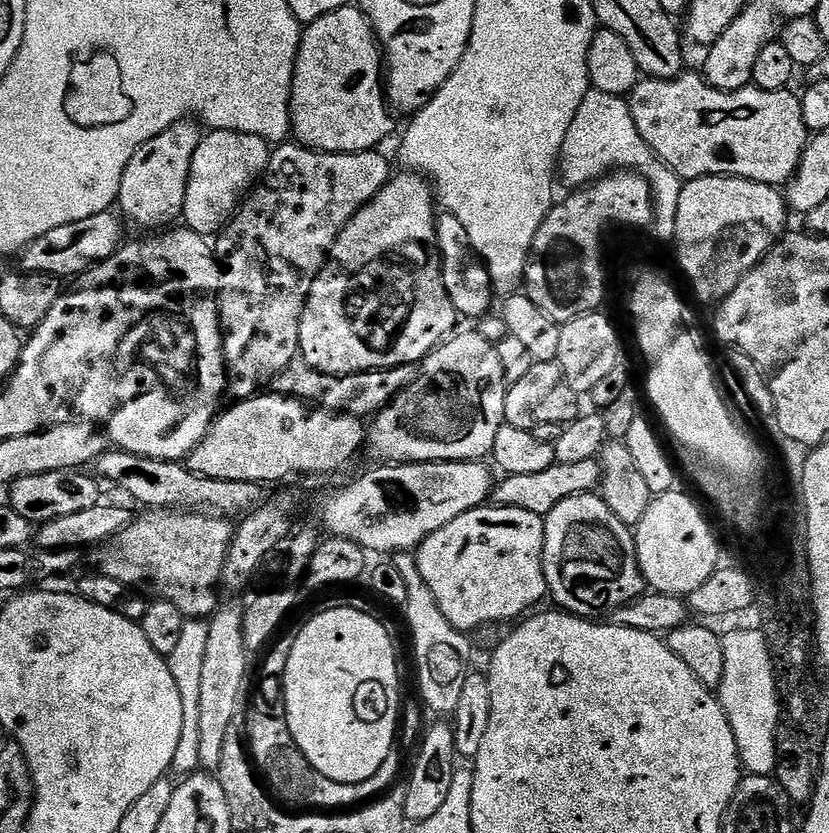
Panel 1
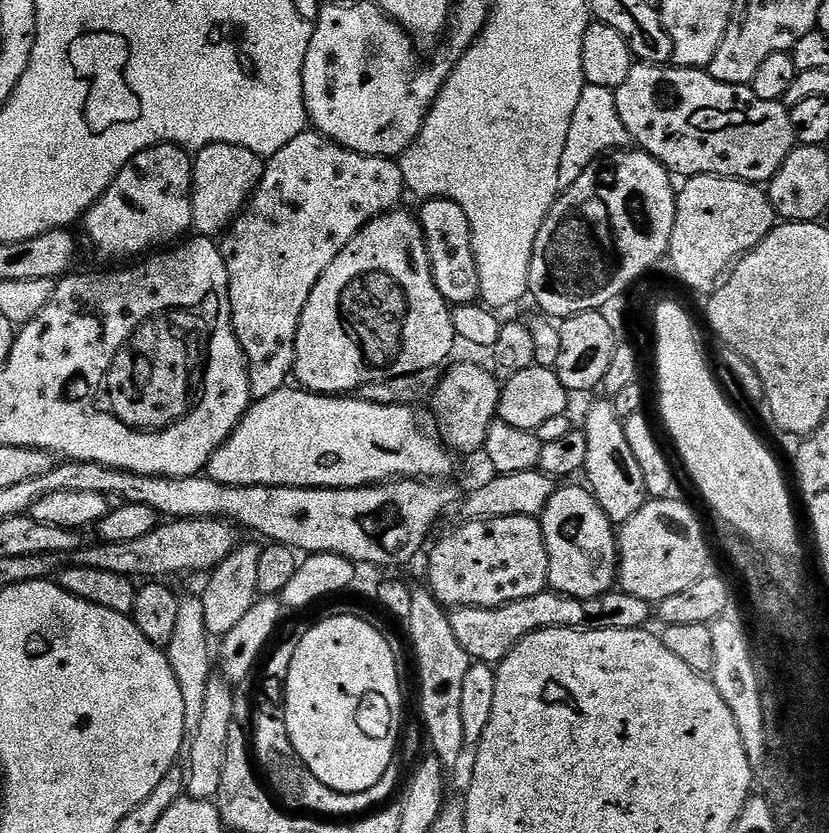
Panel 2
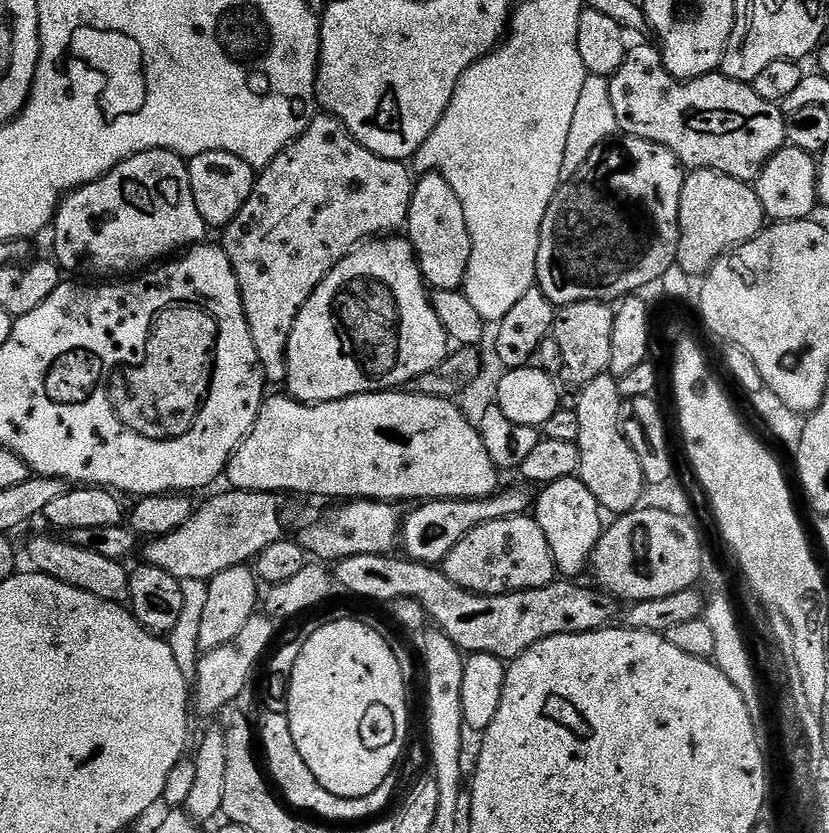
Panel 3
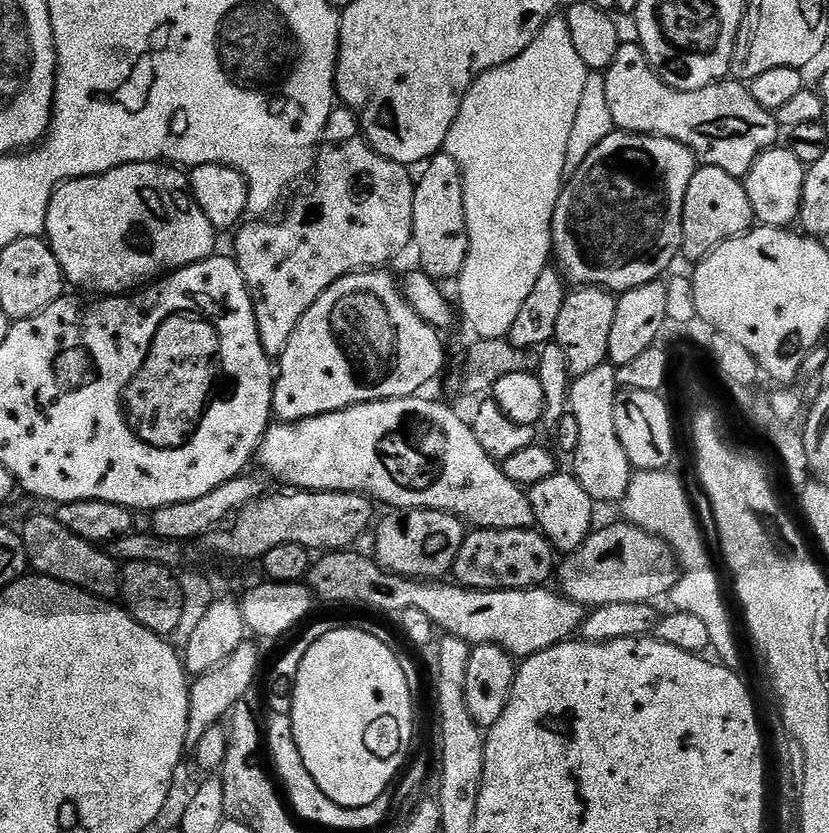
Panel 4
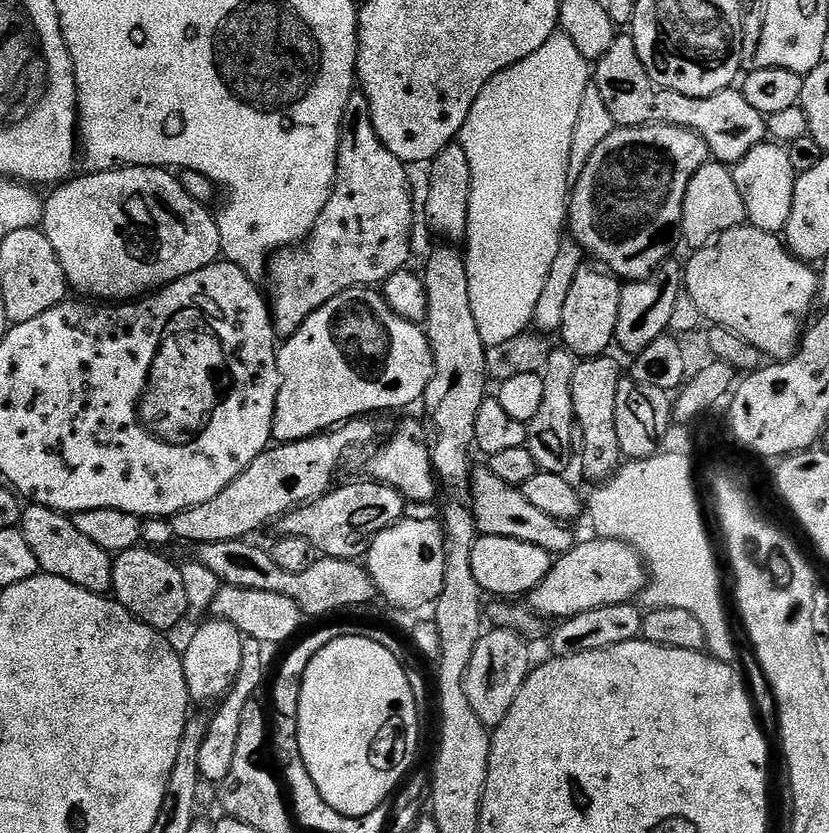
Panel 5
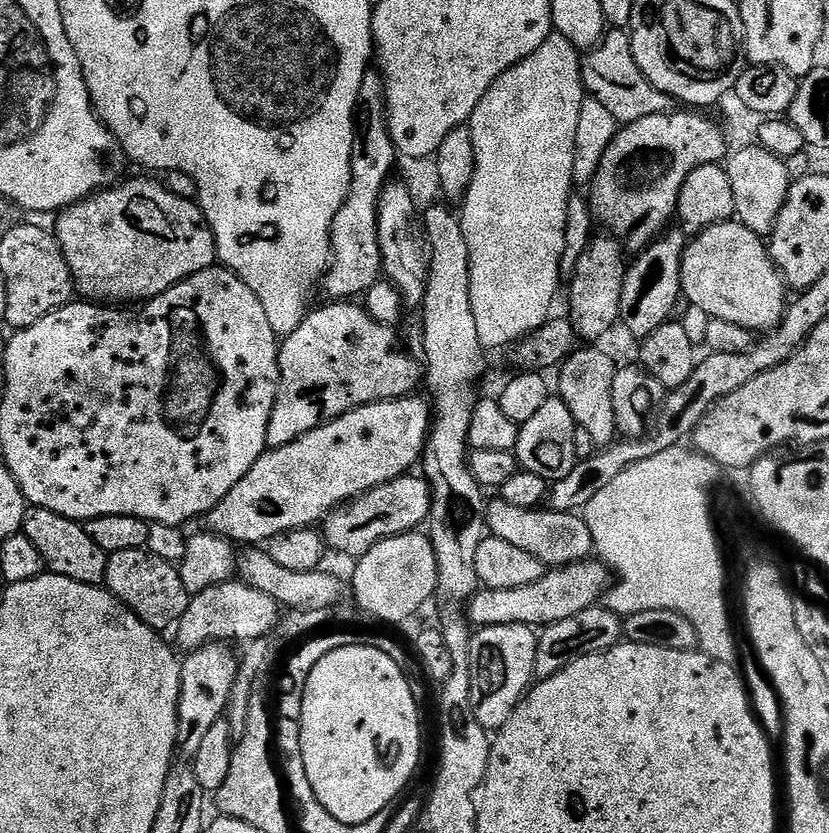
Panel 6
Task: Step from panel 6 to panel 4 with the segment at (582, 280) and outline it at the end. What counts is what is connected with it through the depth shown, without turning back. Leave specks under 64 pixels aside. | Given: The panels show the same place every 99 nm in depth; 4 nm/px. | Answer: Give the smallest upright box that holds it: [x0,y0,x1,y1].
[555,287,617,377]

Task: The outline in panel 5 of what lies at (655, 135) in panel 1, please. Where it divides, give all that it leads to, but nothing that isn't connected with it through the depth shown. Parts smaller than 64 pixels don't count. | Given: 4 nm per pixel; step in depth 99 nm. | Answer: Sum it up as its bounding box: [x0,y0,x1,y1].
[594,34,768,166]

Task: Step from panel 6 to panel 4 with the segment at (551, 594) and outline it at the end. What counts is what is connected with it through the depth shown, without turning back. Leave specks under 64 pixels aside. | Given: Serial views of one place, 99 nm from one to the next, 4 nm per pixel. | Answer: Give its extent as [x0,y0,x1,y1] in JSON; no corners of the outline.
[558,522,678,609]

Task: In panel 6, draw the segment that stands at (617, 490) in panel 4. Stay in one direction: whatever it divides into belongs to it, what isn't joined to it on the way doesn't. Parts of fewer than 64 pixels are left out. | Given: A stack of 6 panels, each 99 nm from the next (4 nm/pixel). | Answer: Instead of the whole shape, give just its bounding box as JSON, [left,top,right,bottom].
[558,346,617,450]

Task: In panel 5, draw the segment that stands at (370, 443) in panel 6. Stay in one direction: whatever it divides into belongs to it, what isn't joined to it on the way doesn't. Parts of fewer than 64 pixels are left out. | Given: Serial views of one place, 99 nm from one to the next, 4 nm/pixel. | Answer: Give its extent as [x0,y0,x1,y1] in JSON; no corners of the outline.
[171,418,376,546]

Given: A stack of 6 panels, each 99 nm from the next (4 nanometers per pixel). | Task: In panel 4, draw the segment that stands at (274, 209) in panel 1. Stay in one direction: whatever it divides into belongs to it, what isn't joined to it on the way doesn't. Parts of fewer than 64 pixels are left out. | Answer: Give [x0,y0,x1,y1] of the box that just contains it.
[234,106,416,358]

